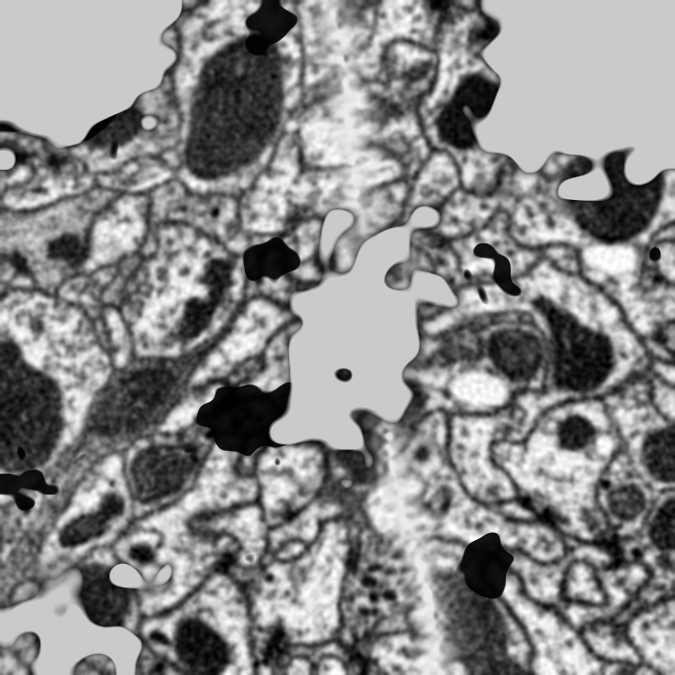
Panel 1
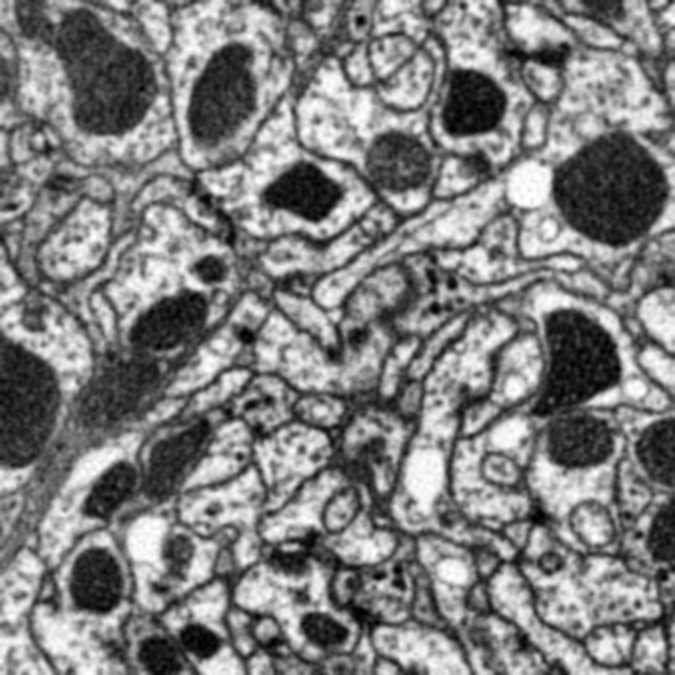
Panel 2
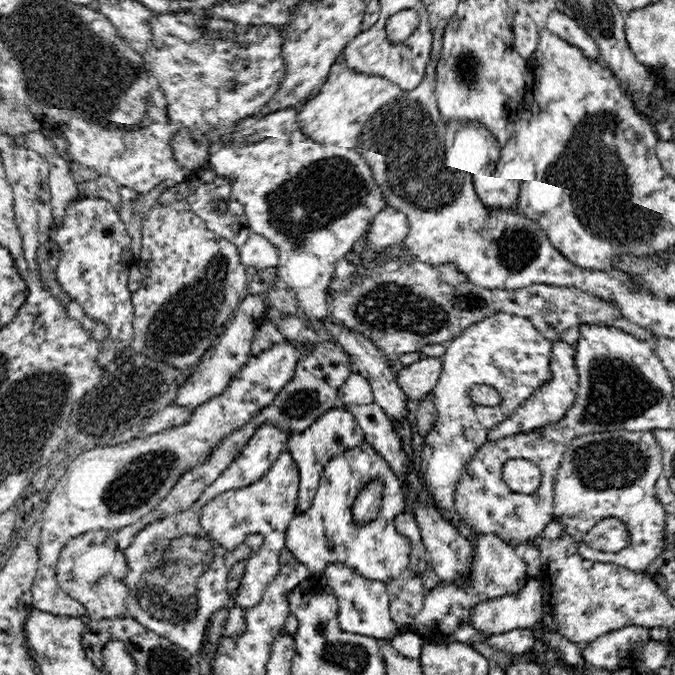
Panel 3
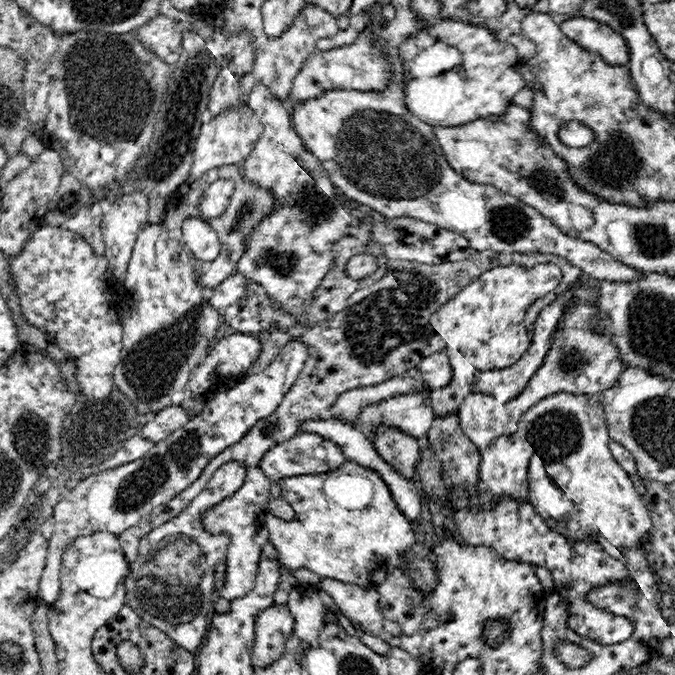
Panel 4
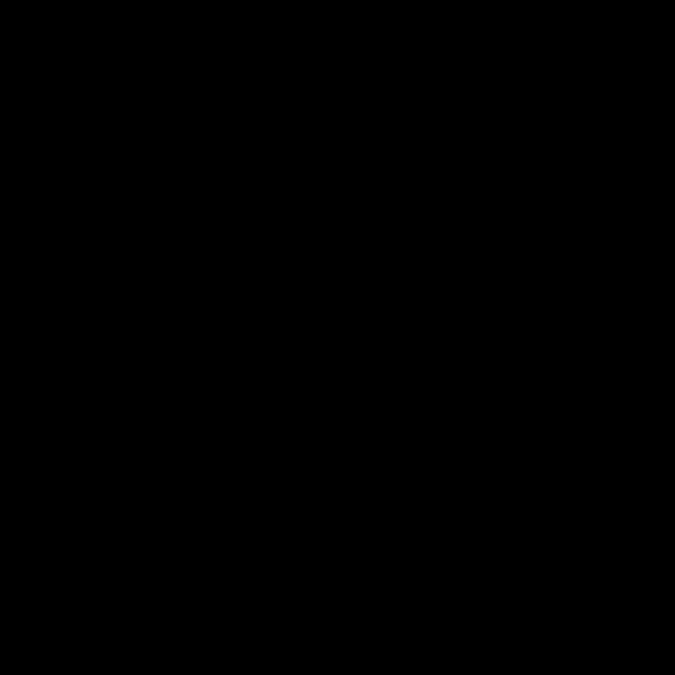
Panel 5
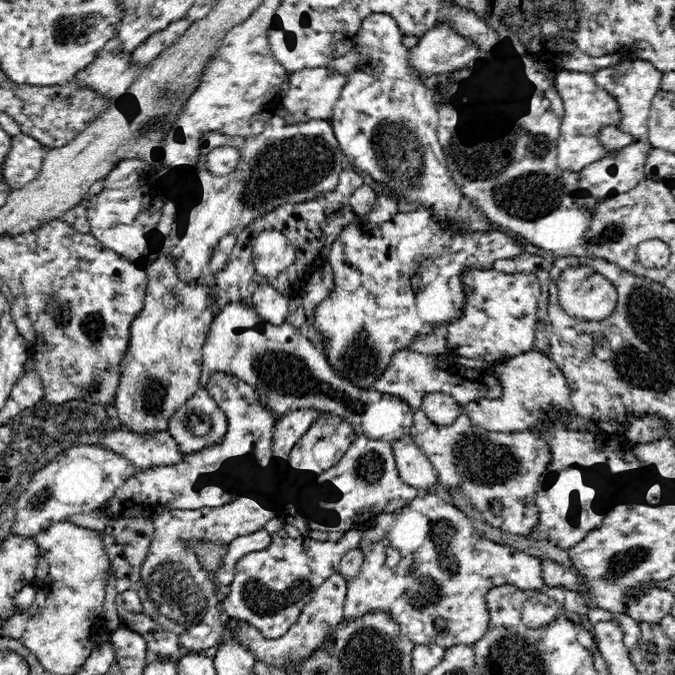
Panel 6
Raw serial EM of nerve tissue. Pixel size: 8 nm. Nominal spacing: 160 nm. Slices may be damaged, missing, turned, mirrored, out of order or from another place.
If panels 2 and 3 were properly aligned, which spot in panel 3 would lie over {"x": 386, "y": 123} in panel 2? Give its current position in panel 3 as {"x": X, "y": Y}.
{"x": 391, "y": 104}

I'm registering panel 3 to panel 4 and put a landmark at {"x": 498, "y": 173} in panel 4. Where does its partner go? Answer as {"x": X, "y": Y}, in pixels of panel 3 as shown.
{"x": 517, "y": 190}

